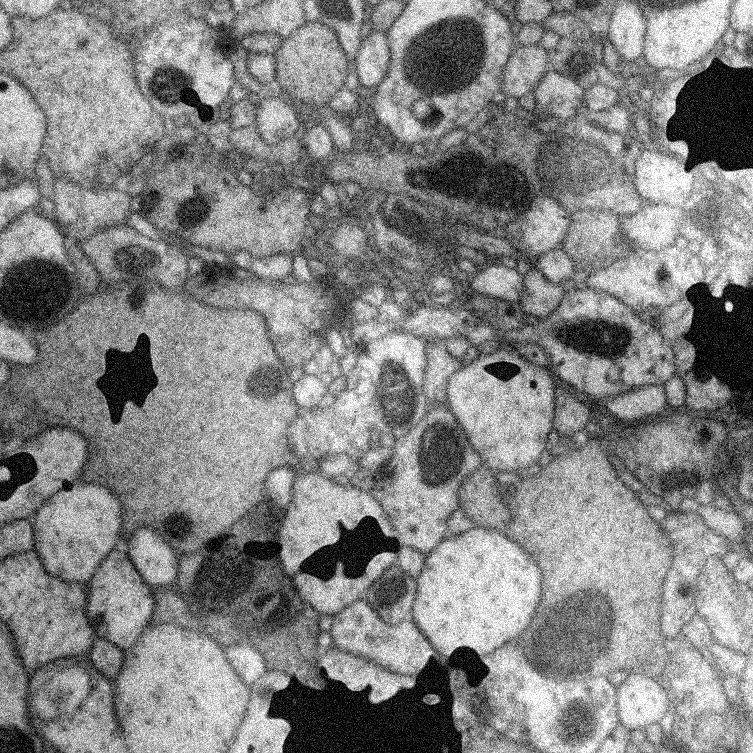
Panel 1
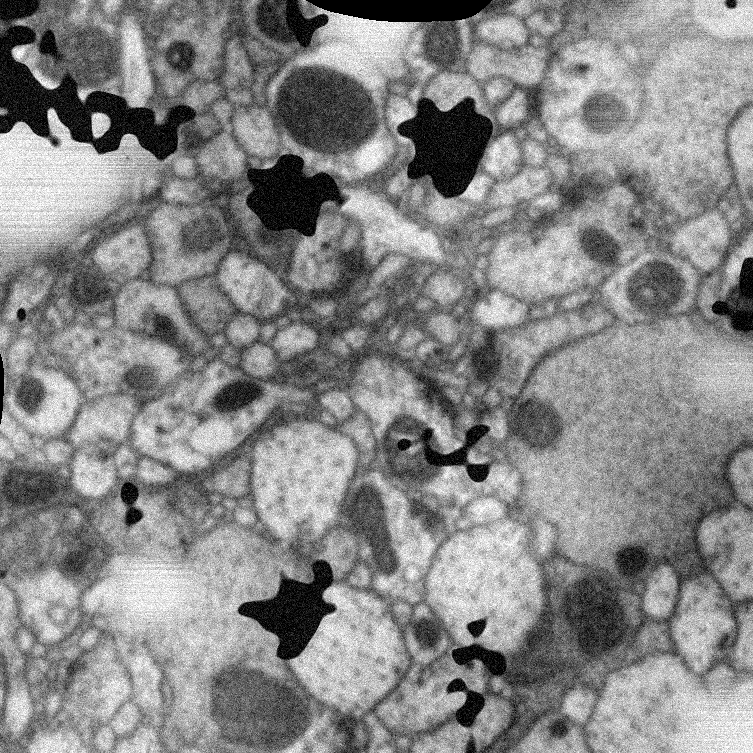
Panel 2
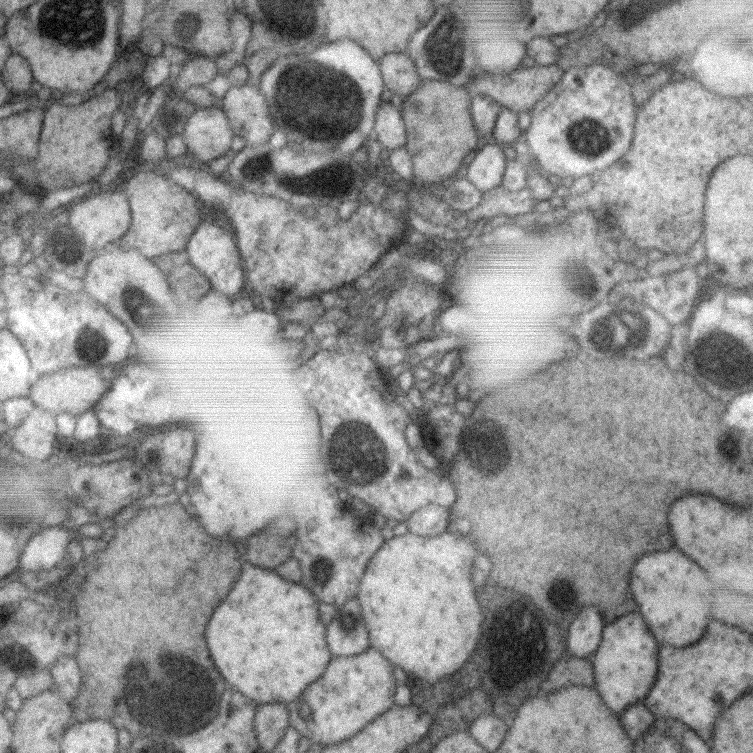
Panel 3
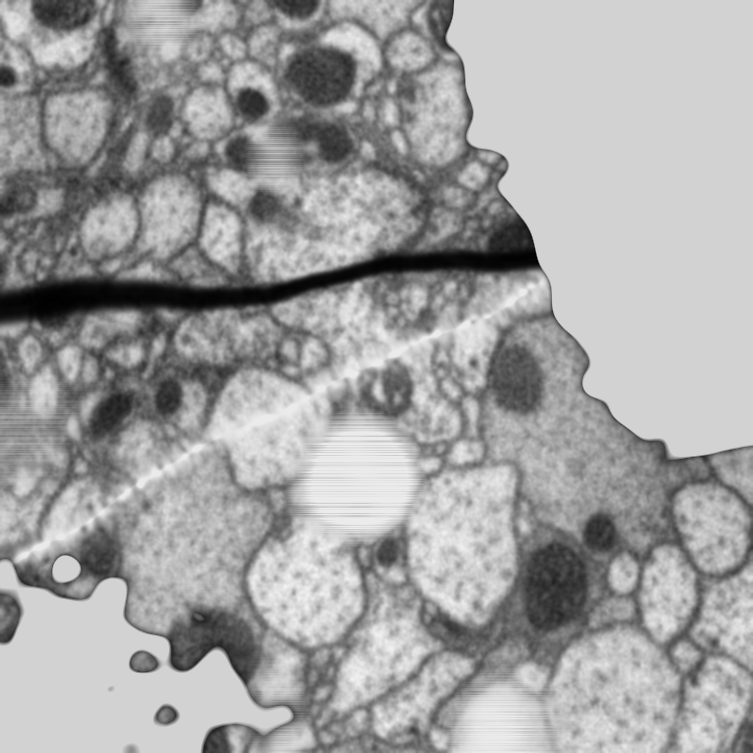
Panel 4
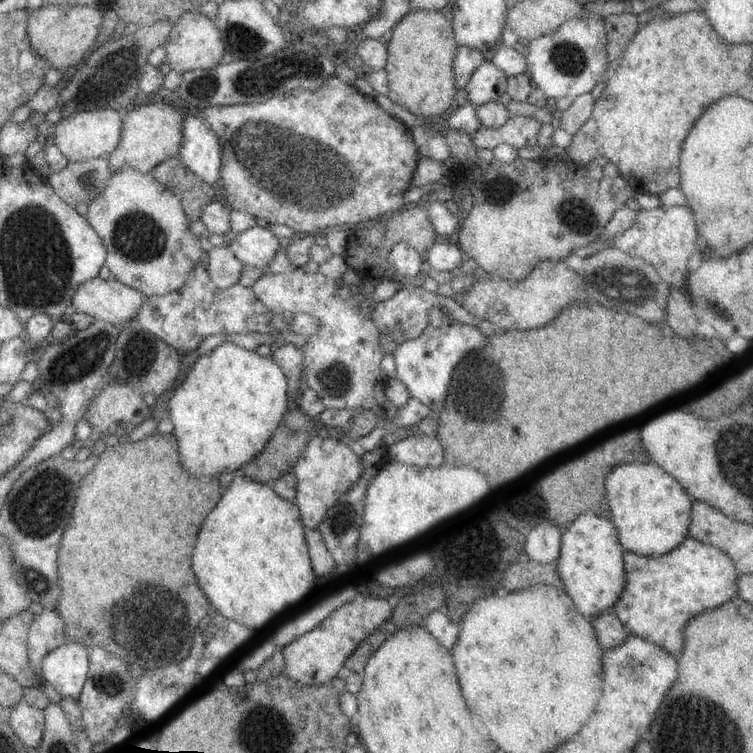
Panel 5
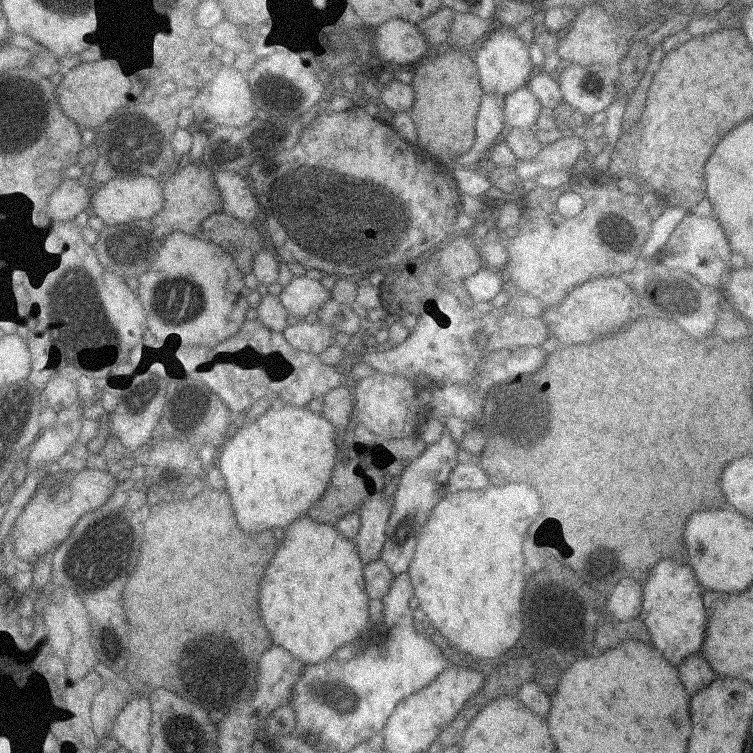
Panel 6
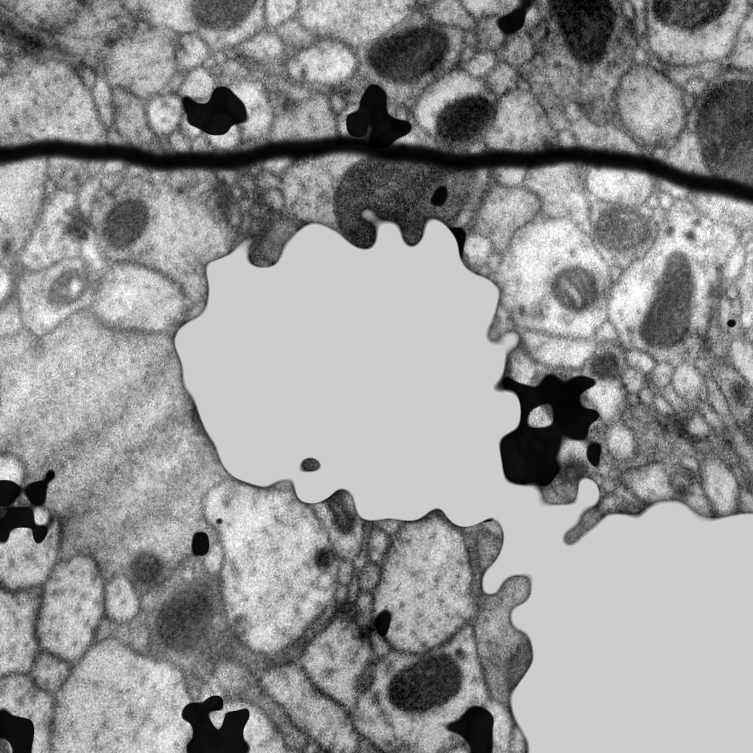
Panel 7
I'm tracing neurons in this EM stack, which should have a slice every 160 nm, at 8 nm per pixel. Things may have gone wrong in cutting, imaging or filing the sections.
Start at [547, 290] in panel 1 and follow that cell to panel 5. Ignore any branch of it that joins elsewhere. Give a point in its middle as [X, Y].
[224, 270]

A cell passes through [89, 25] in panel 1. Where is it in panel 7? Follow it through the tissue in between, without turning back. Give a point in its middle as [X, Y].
[41, 111]

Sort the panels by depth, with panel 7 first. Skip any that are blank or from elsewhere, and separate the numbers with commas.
7, 6, 5, 4, 3, 2, 1

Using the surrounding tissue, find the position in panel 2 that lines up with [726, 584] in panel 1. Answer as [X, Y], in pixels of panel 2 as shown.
[88, 662]

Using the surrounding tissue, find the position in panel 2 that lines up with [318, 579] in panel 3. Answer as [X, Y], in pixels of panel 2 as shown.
[396, 584]

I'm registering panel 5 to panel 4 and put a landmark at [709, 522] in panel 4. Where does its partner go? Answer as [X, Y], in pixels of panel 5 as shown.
[633, 499]

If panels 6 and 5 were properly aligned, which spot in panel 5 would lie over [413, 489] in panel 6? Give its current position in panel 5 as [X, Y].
[365, 458]

